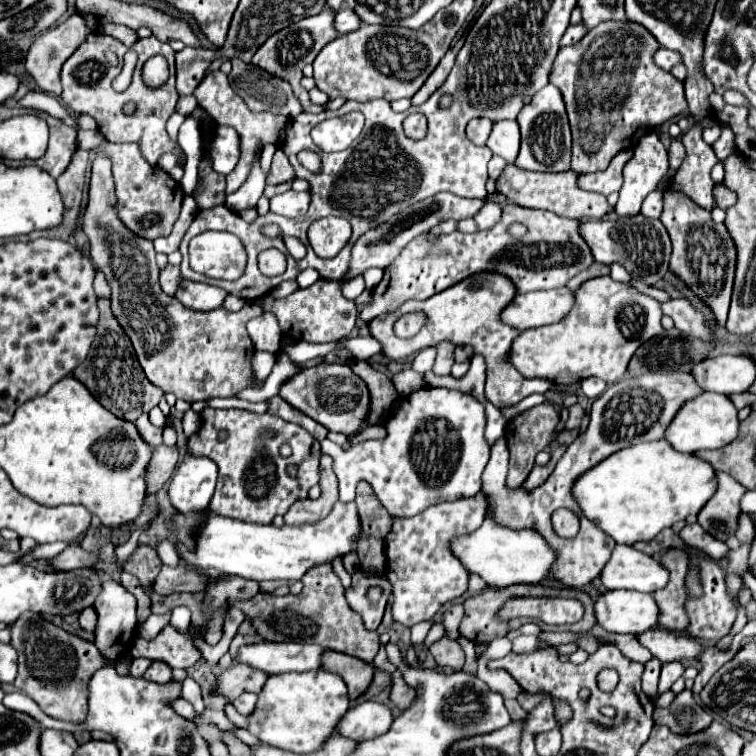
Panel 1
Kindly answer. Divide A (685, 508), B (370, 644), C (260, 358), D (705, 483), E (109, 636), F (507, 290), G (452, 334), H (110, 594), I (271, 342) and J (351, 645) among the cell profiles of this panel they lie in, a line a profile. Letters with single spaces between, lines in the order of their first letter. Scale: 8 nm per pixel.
A D
B J
C
E H
F G
I

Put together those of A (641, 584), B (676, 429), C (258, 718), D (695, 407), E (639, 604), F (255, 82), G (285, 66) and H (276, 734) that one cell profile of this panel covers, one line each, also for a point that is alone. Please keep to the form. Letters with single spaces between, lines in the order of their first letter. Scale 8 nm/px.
A
B D
C H
E
F
G

